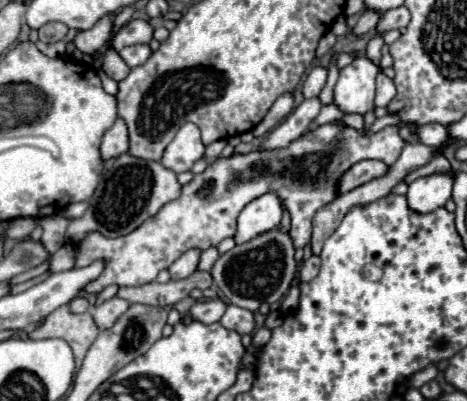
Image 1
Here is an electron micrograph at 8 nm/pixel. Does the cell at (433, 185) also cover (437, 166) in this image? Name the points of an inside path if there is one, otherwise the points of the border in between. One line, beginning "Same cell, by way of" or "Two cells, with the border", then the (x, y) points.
Two cells, with the border (408, 185), (412, 184), (412, 182), (414, 182), (414, 180), (417, 180), (418, 178), (433, 176), (436, 174), (450, 175), (454, 172)

